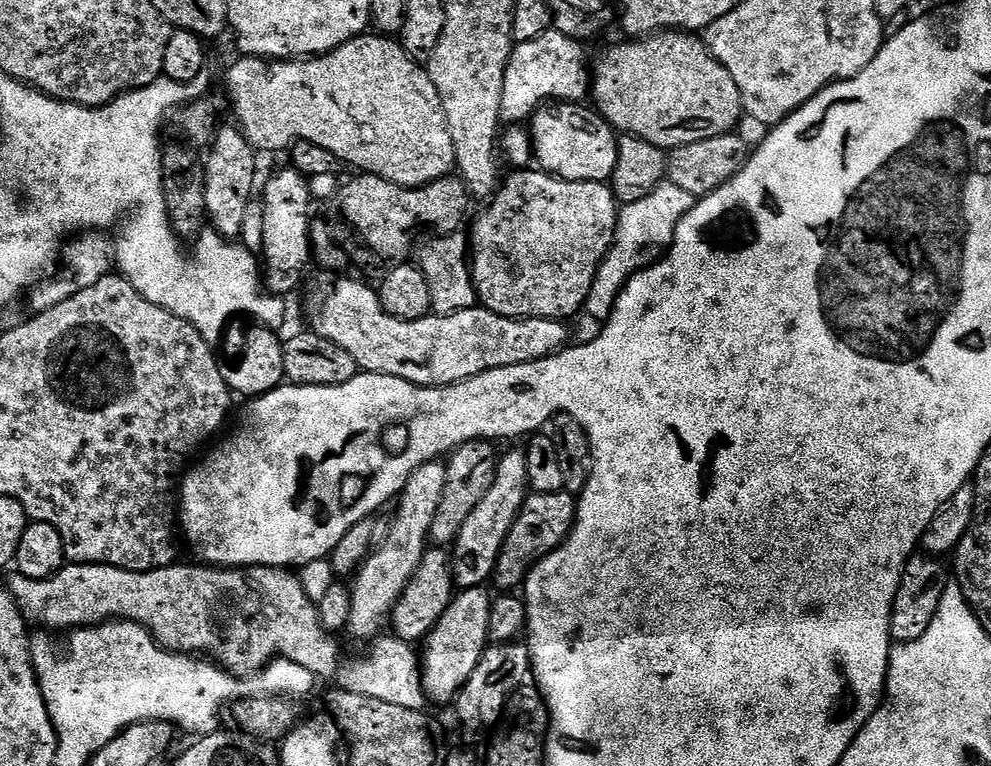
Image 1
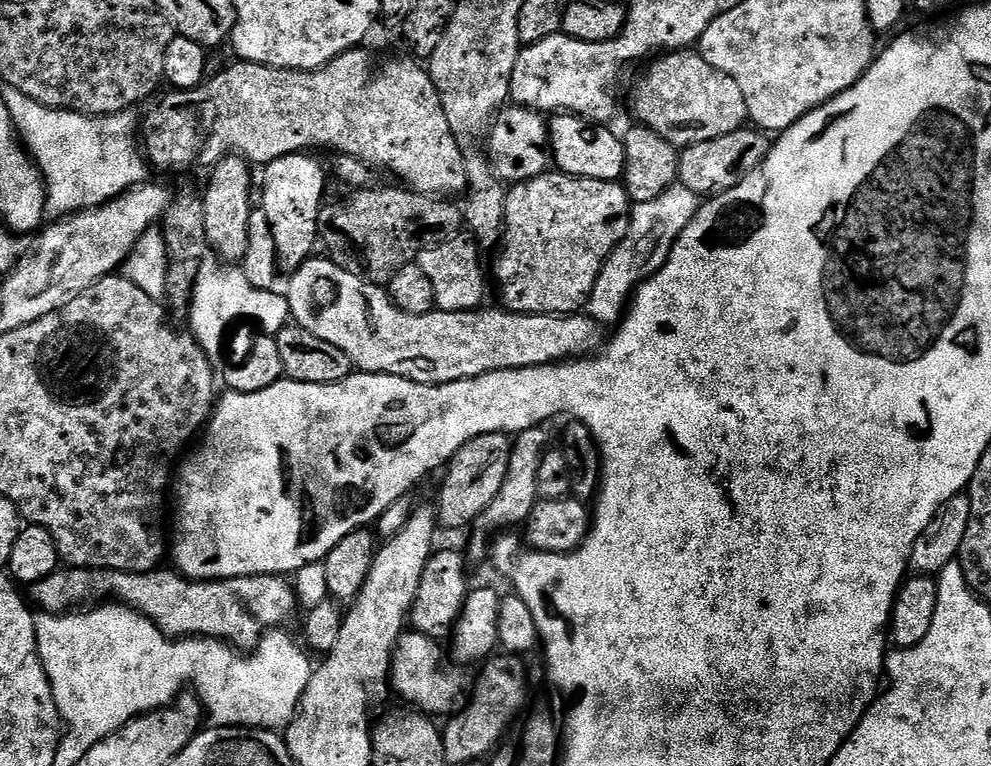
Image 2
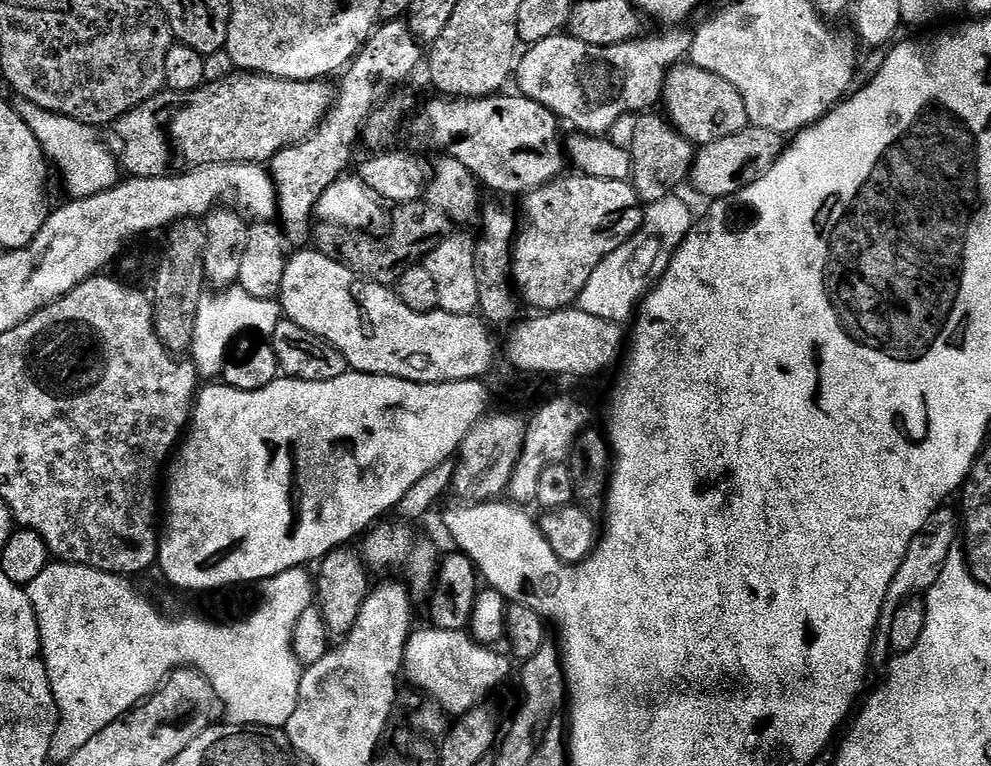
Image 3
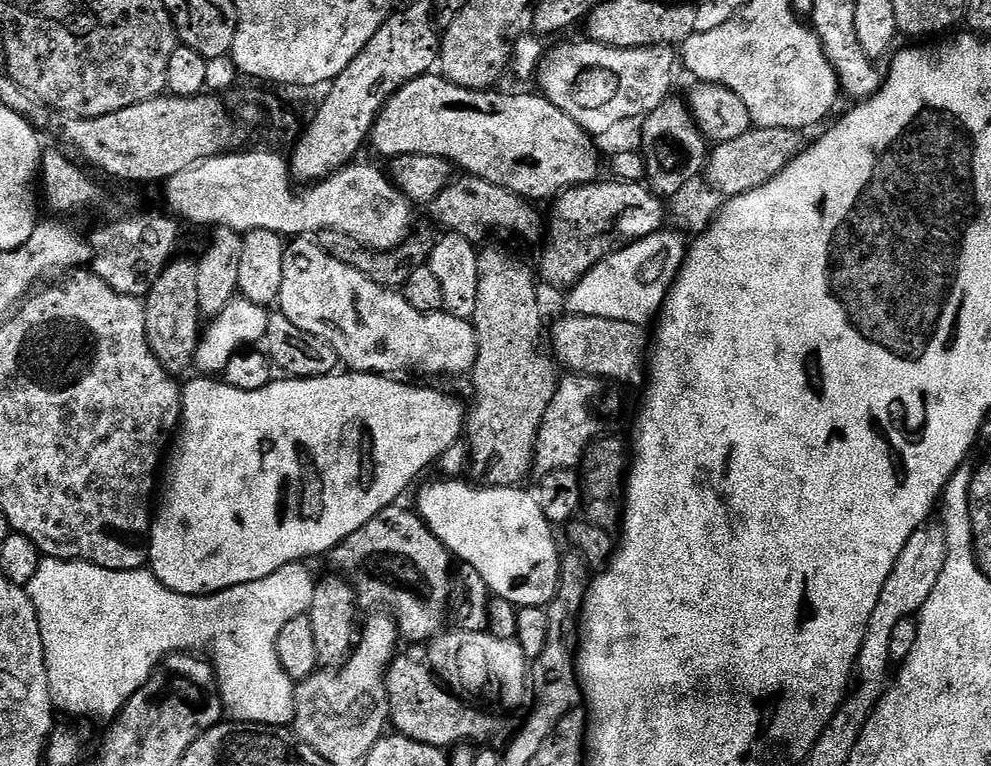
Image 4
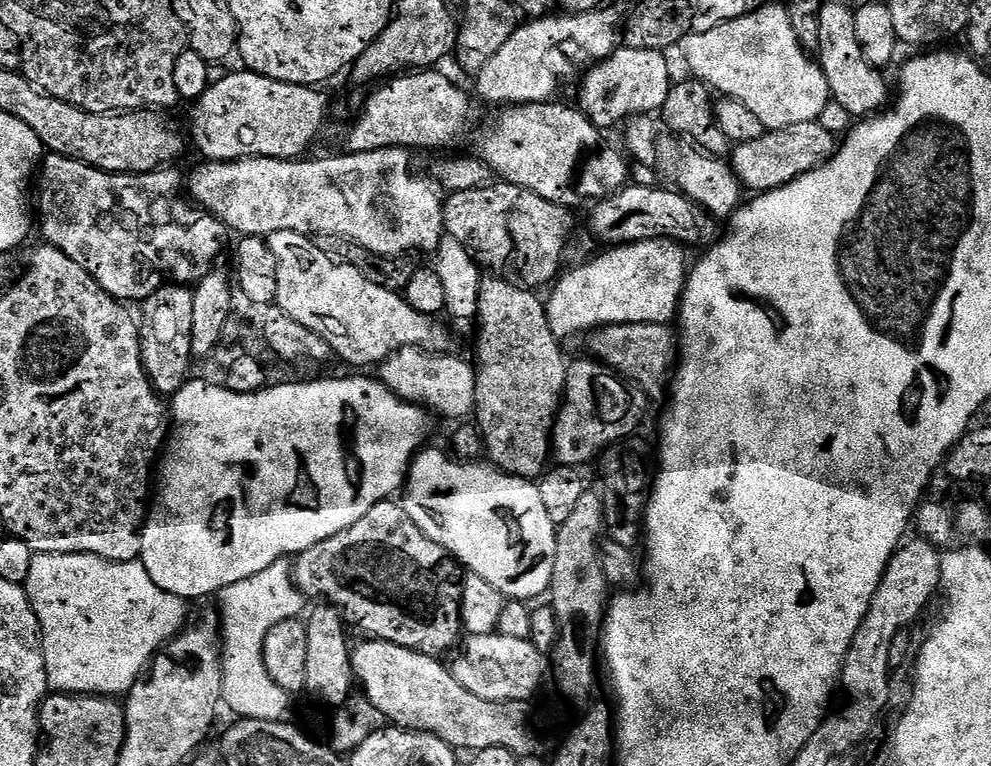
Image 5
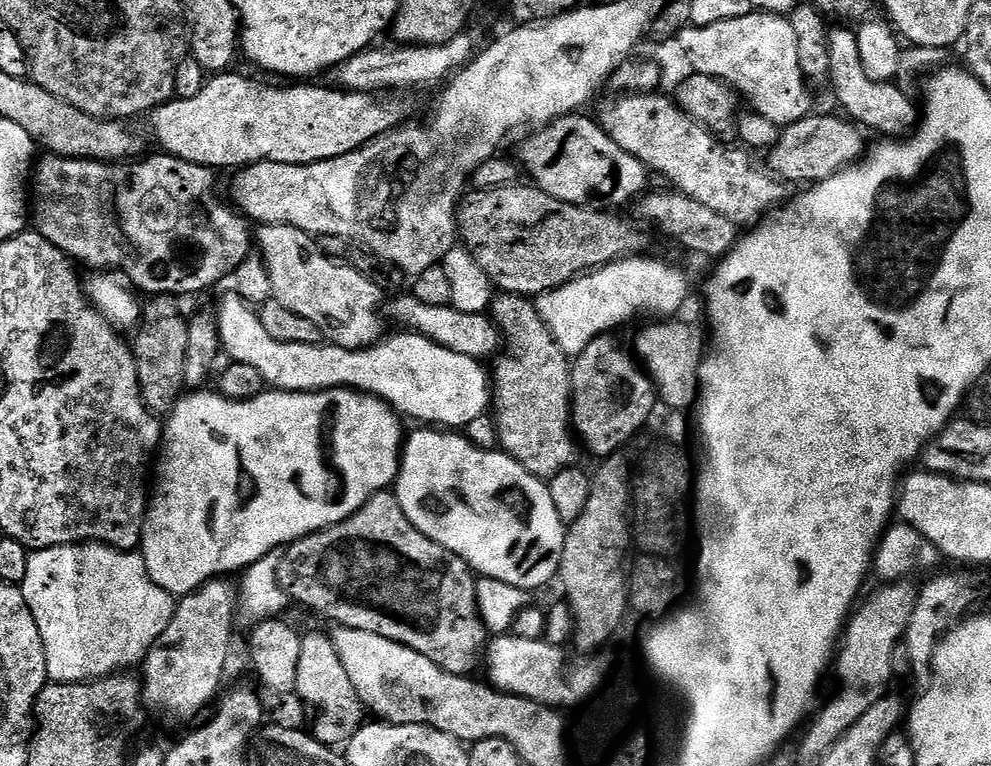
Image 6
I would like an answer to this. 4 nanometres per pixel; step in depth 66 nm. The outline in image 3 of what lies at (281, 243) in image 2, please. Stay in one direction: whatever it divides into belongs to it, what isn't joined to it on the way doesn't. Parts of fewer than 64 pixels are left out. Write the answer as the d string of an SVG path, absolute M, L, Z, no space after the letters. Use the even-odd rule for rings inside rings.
M403 19L381 23L339 77L340 88L338 84L338 91L331 108L324 115L324 121L302 142L274 154L270 171L276 187L276 211L289 245L307 245L304 243L316 216L316 204L322 194L330 190L332 183L351 169L348 167L352 164L356 143L361 143L364 127L372 113L399 89L396 88L399 84L406 83L419 70L423 60L425 63L426 52L412 32L411 23Z

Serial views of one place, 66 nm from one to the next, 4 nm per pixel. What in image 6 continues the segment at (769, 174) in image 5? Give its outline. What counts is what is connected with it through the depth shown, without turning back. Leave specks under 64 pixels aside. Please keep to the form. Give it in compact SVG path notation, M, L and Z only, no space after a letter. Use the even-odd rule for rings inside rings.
M809 114L798 122L787 125L781 131L779 140L767 153L767 156L769 155L767 167L781 181L793 180L796 184L805 183L804 185L819 184L821 180L852 167L865 155L865 133L855 123L839 115L838 117L816 115Z

